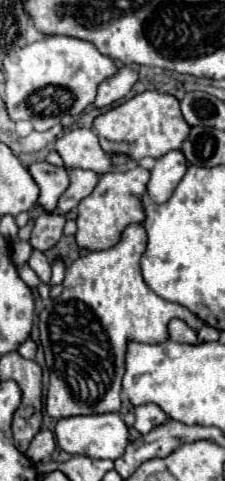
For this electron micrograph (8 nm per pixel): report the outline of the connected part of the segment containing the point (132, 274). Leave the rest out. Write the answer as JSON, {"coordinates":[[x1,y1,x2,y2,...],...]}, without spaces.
{"coordinates":[[130,225,124,229,118,245,106,251,90,251,88,255,76,259,66,269,64,291,40,313,40,341,46,355,46,365,50,371,46,411,54,419,68,415,98,415,98,413,118,413,122,407,120,391,122,377,126,369,126,347,128,341,138,343,164,343,168,341,168,323,174,317,198,319,192,311,178,303,170,303,158,297,142,279,140,257,146,251,146,231,142,225]]}

